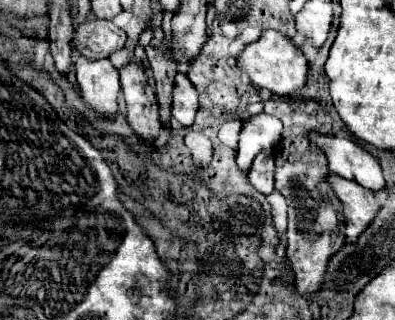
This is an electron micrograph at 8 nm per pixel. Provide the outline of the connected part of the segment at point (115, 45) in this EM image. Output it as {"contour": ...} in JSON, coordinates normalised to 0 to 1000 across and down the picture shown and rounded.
{"contour":[[[218,63],[187,81],[187,113],[177,125],[182,156],[203,163],[223,188],[273,181],[289,156],[304,156],[319,131],[319,106],[284,81],[273,63]]]}

